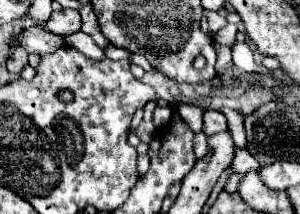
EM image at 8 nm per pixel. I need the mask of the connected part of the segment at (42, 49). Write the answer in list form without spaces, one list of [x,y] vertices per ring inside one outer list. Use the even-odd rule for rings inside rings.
[[[30,27],[28,31],[18,35],[18,41],[28,53],[36,53],[40,57],[56,53],[64,45],[62,37],[46,31],[44,27]]]

